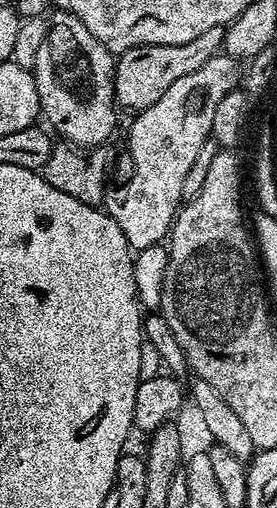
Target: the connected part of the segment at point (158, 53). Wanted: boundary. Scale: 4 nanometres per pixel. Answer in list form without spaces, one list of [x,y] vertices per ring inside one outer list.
[[[223,28],[205,30],[193,42],[181,42],[181,46],[165,46],[164,44],[150,44],[137,46],[133,50],[122,53],[115,62],[115,102],[120,109],[128,108],[131,114],[145,111],[173,82],[193,74],[193,70],[201,70],[209,58],[220,55],[223,46]]]

